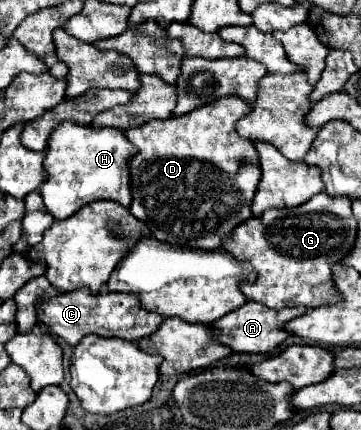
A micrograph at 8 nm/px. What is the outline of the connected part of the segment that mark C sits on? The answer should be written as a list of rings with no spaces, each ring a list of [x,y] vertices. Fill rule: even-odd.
[[[77,289],[71,293],[61,293],[53,299],[41,301],[41,321],[49,327],[51,333],[59,335],[61,339],[65,339],[71,347],[75,347],[85,335],[95,333],[99,337],[121,337],[121,339],[129,339],[129,341],[139,341],[145,339],[147,335],[153,335],[159,327],[159,323],[163,323],[163,315],[147,311],[139,297],[133,293],[101,293],[101,295],[93,295],[87,289]]]

